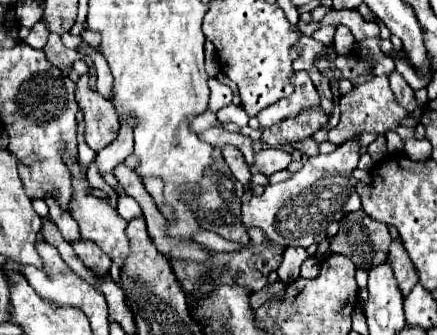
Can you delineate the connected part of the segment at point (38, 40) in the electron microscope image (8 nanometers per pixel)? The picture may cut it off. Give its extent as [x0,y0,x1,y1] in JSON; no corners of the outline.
[24,20,50,48]

